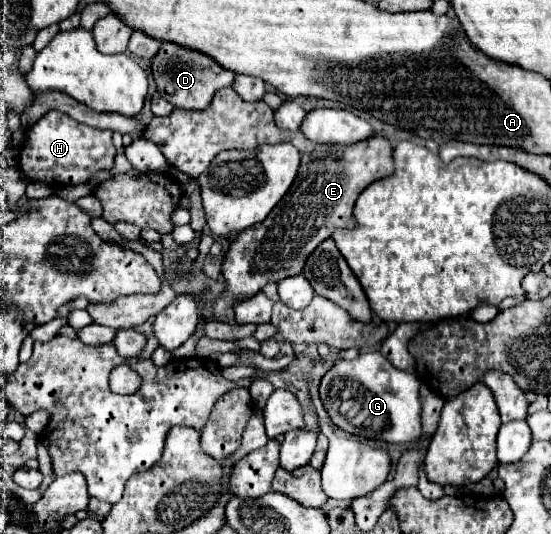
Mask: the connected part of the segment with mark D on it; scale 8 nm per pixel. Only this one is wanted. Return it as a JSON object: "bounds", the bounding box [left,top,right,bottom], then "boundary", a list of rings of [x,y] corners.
{"bounds":[153,43,235,111],"boundary":[[[161,43],[159,53],[153,57],[153,77],[157,89],[173,107],[199,111],[211,103],[215,91],[223,87],[231,87],[235,73],[219,67],[215,61],[211,61],[211,57],[203,53],[179,47],[175,43]]]}

